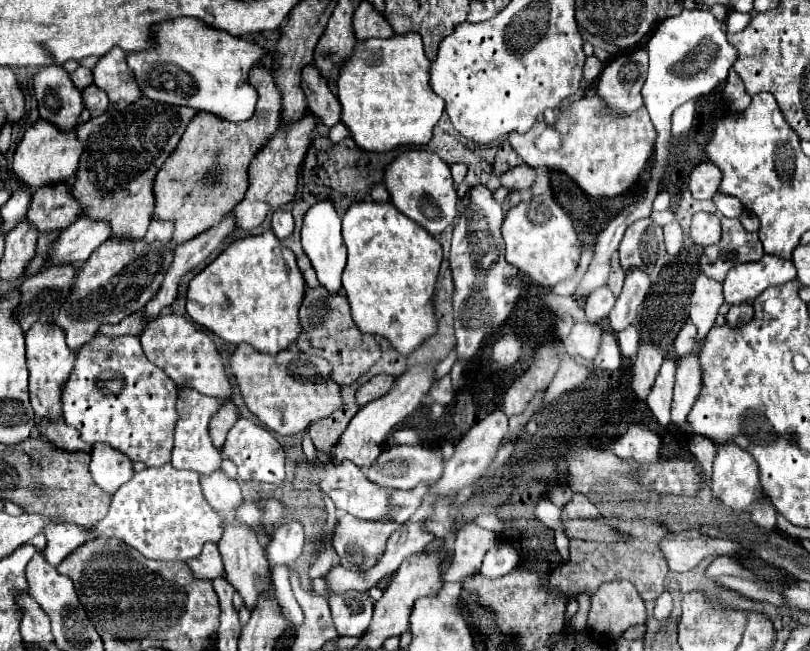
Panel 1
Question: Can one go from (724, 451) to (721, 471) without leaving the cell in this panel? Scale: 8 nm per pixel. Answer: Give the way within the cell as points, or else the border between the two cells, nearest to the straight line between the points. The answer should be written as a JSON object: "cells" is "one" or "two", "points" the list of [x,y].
{"cells":"one","points":[[723,461]]}

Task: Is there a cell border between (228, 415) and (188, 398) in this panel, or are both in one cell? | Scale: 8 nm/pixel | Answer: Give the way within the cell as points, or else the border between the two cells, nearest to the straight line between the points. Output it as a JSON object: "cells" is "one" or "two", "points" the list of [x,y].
{"cells":"two","points":[[221,450],[219,450],[214,445],[214,443],[212,443],[209,426],[211,418],[214,417],[214,415],[228,402],[228,399]]}

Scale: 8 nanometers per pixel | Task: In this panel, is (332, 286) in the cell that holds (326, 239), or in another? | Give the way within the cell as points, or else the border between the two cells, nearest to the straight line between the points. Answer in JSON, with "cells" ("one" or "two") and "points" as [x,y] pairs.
{"cells":"one","points":[[336,260]]}

